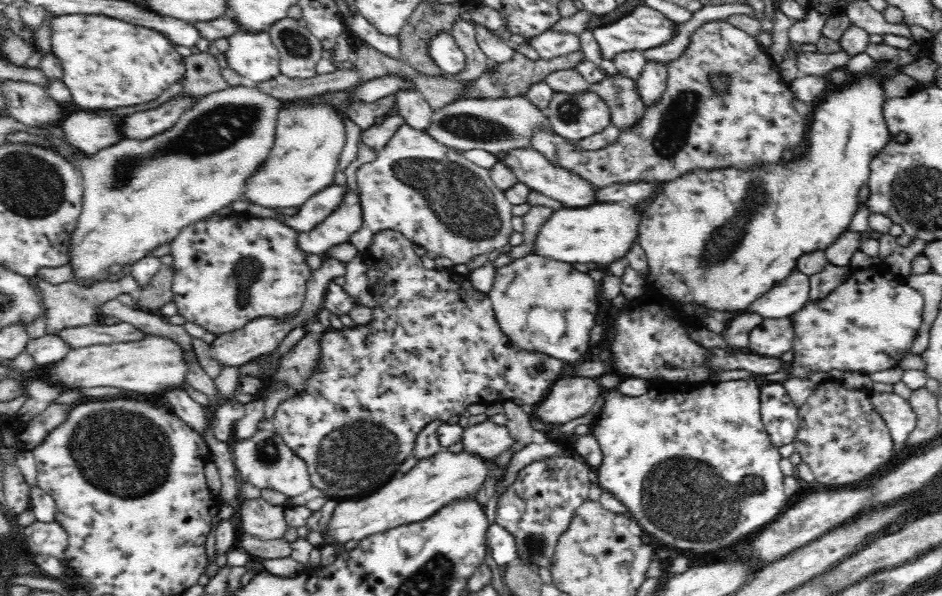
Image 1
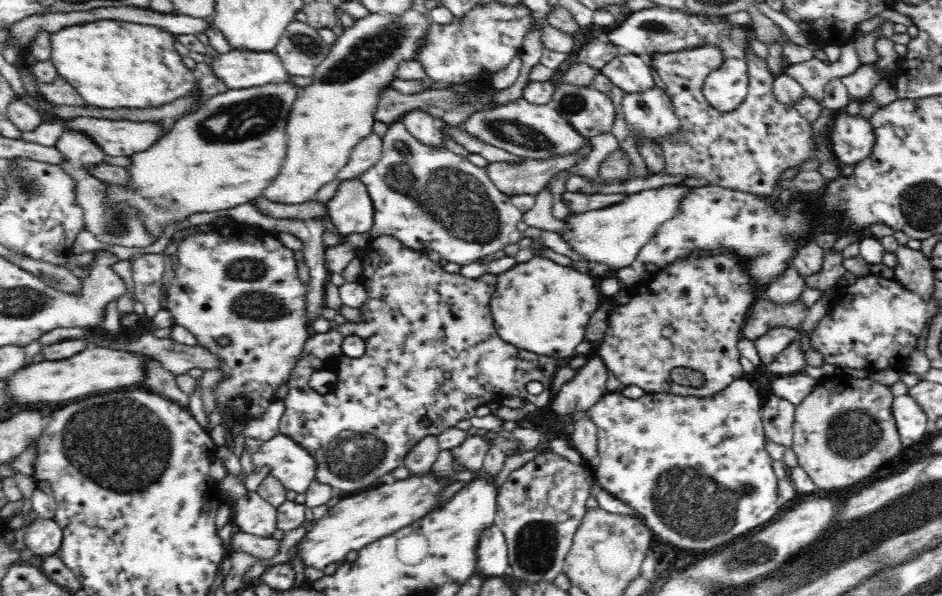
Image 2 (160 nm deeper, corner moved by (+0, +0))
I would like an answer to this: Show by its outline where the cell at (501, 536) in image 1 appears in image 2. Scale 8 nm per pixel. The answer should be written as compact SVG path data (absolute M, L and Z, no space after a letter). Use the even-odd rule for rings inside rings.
M494 524L482 532L478 544L478 572L491 577L503 577L509 573L509 558L506 537Z

